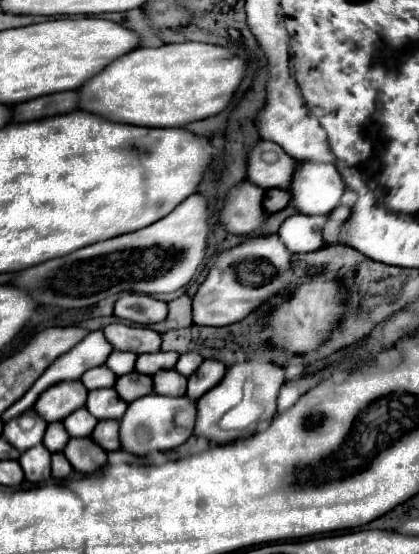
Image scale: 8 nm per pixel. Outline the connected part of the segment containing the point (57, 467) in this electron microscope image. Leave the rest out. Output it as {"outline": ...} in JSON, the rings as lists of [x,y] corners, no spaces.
{"outline":[[[52,453],[52,475],[56,479],[64,479],[72,473],[72,465],[64,457],[64,453]]]}

